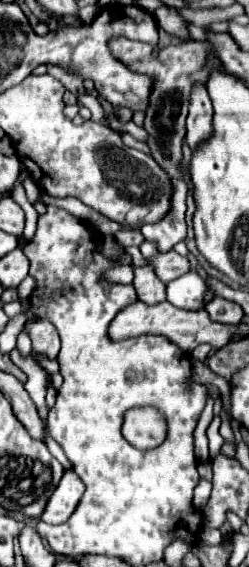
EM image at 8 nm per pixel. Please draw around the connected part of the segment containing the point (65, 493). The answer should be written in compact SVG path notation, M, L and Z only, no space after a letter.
M72 469L66 471L60 485L54 491L54 495L46 503L46 509L42 513L42 521L52 523L52 525L66 523L68 517L74 513L76 505L80 503L82 495L84 495L82 479Z

